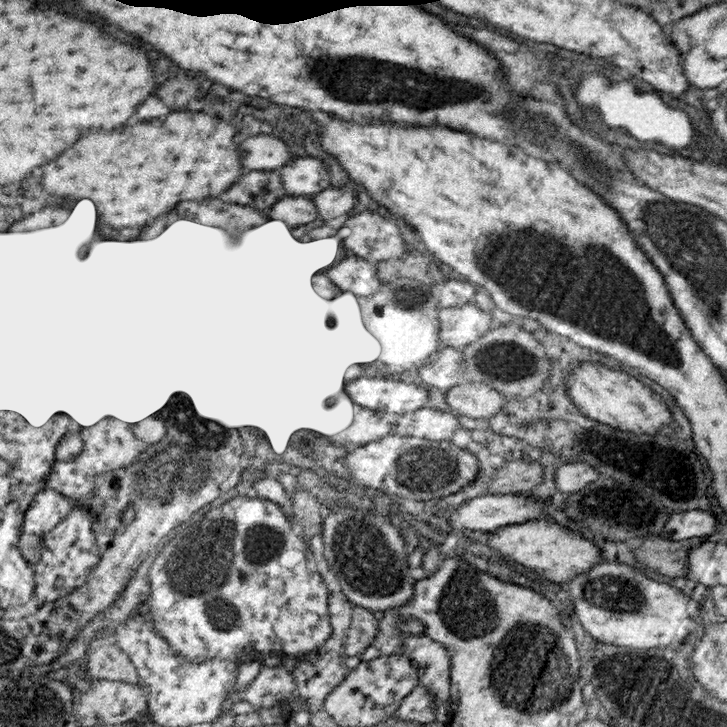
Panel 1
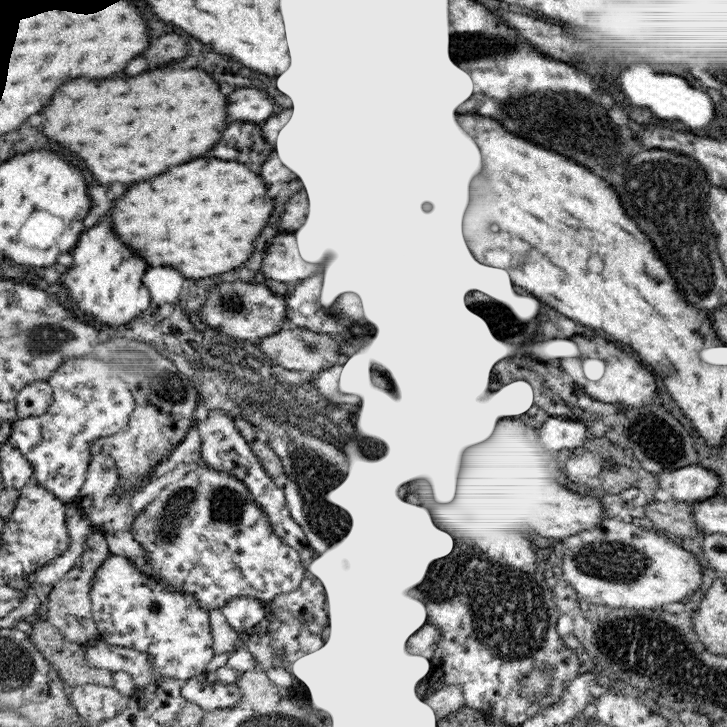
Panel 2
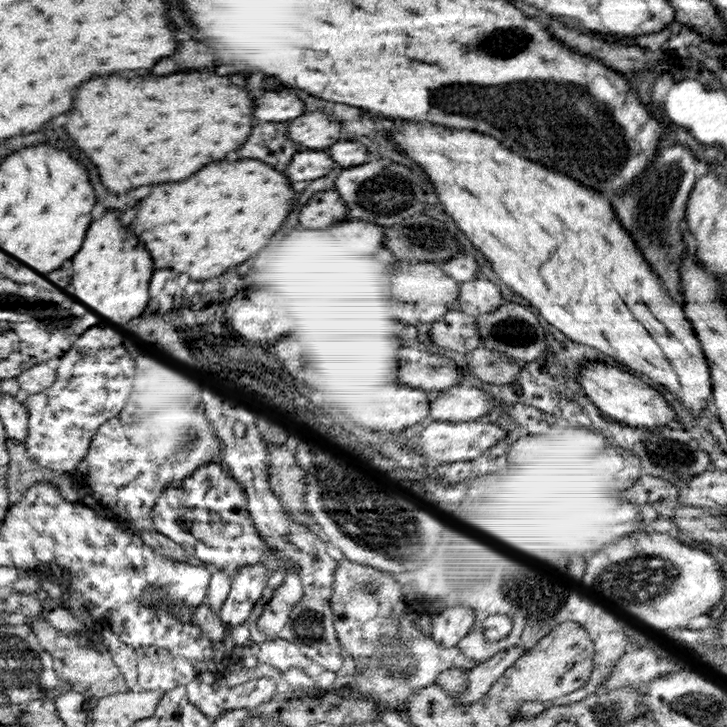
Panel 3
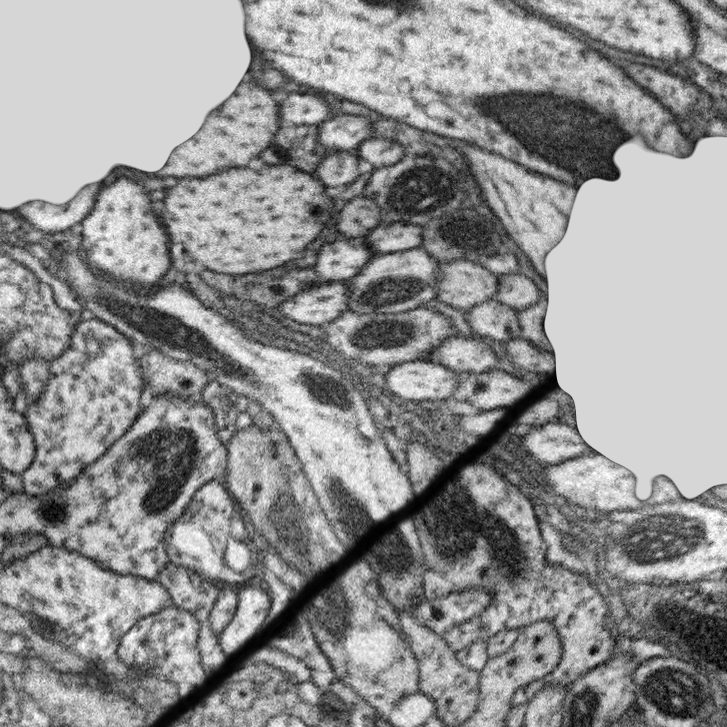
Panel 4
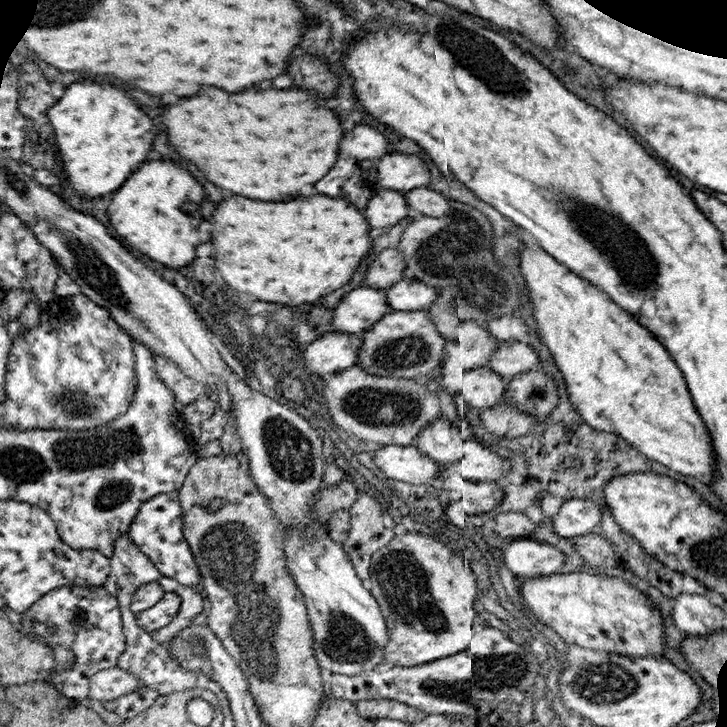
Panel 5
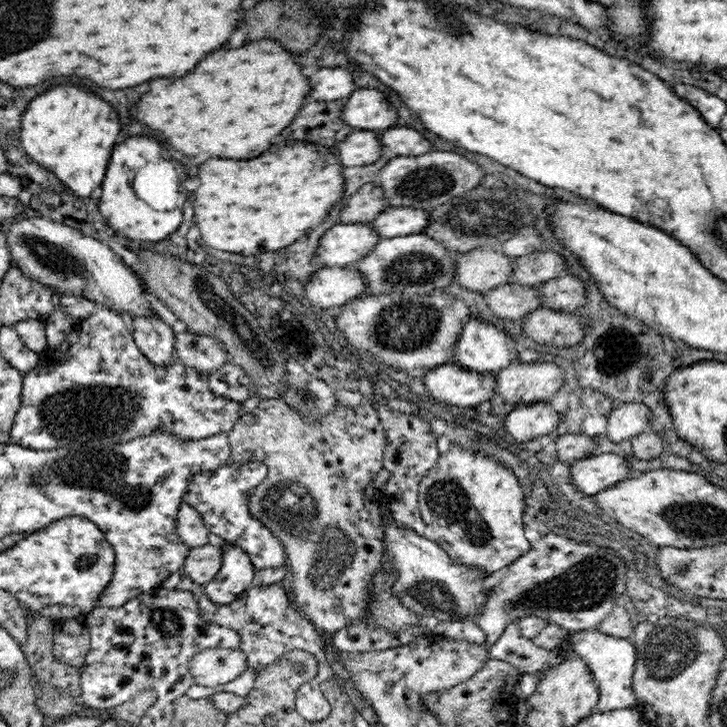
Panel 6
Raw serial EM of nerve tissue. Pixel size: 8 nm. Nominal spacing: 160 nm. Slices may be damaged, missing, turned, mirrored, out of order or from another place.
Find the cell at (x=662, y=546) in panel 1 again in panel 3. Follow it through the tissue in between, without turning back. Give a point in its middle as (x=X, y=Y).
(x=715, y=527)

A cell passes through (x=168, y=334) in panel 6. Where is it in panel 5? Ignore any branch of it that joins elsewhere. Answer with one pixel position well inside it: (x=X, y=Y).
(x=95, y=486)

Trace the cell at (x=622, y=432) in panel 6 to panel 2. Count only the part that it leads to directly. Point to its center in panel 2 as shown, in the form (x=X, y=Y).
(x=558, y=434)

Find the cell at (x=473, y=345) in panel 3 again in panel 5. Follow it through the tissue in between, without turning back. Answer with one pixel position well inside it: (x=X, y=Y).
(x=481, y=388)

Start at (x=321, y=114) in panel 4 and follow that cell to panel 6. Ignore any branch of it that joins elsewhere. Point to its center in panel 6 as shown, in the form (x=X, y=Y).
(x=331, y=84)

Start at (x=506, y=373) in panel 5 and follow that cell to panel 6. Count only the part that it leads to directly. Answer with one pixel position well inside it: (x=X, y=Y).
(x=539, y=267)

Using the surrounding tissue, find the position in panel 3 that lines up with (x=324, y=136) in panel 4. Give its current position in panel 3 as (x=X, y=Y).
(x=316, y=129)

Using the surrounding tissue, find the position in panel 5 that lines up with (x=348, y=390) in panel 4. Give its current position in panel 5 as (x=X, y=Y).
(x=311, y=453)

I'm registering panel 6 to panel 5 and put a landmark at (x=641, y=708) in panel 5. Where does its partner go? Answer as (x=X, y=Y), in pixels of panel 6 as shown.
(x=718, y=581)

